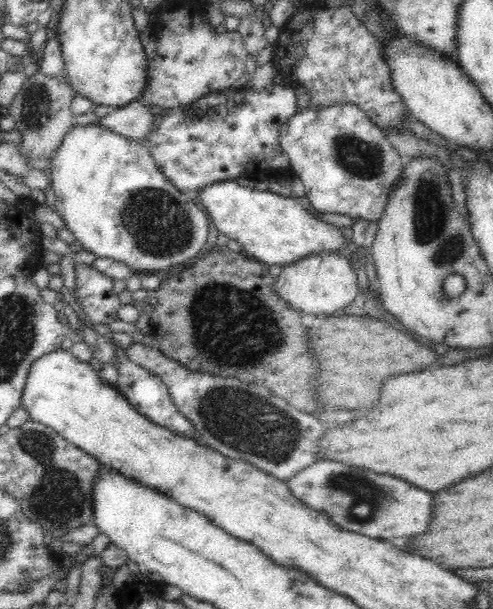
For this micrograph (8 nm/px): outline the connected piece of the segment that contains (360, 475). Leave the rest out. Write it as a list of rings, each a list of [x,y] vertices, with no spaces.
[[[329,458],[305,467],[288,479],[286,484],[295,499],[327,514],[335,525],[373,539],[417,537],[429,531],[433,519],[433,495],[425,488],[411,485],[393,475],[343,465]]]

